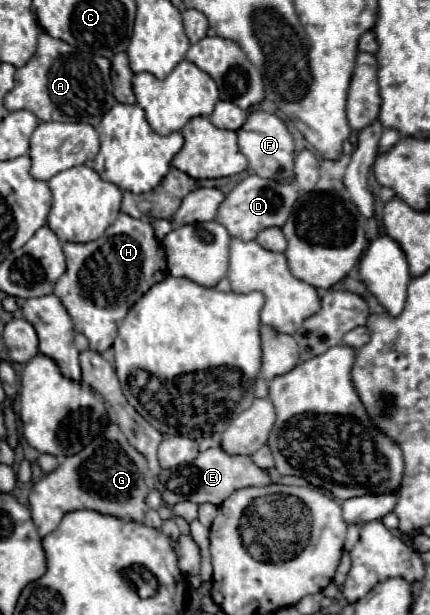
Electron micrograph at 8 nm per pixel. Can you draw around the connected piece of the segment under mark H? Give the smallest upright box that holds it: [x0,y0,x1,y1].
[54,213,168,353]

